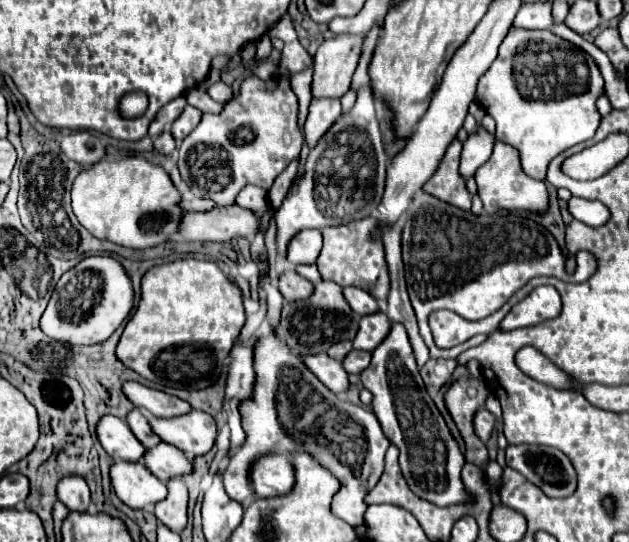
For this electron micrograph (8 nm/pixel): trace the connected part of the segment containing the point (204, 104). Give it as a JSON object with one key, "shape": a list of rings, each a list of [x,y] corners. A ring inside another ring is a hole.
{"shape":[[[199,84],[199,86],[197,86],[197,88],[193,88],[193,90],[189,90],[189,94],[187,94],[187,102],[189,102],[191,106],[199,108],[201,112],[219,114],[219,112],[223,110],[223,104],[219,104],[219,102],[215,102],[215,100],[211,100],[211,98],[207,96],[207,92],[205,92],[205,86],[203,86],[203,84]]]}

